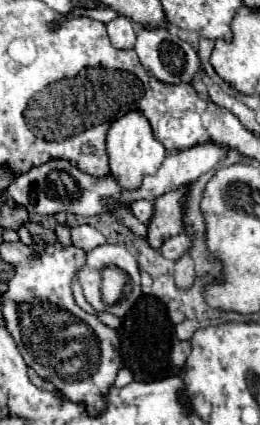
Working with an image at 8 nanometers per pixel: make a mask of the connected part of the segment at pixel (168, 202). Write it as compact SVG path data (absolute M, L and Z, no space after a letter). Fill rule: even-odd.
M185 187L155 199L155 213L151 223L147 225L147 243L153 249L159 249L163 241L183 231L183 225L181 225L183 197L185 197Z

